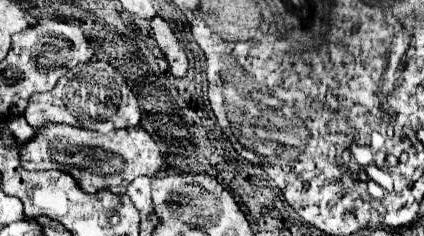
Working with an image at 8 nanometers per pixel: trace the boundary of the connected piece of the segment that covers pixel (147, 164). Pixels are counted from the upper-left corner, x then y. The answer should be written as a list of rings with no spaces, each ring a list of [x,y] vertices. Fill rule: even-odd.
[[[44,124],[26,144],[20,146],[20,156],[22,168],[26,170],[64,170],[72,174],[84,192],[106,188],[114,194],[122,194],[134,178],[154,176],[162,168],[160,148],[142,128],[126,128],[102,136],[66,124]]]

